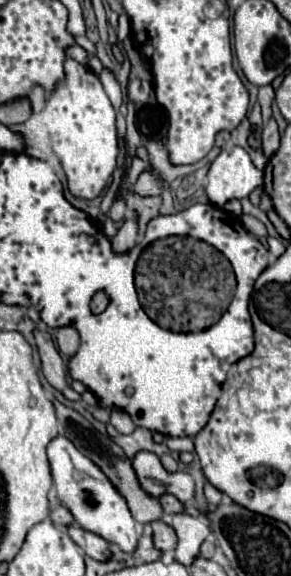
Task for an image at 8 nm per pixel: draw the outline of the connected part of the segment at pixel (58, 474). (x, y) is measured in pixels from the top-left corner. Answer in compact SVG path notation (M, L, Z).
M57 435L49 445L47 445L47 457L51 463L51 473L55 481L57 495L61 503L73 513L75 521L91 531L103 537L109 543L117 543L121 551L133 553L137 549L137 527L135 519L131 519L131 513L127 511L125 499L111 487L109 479L87 459L65 435Z

